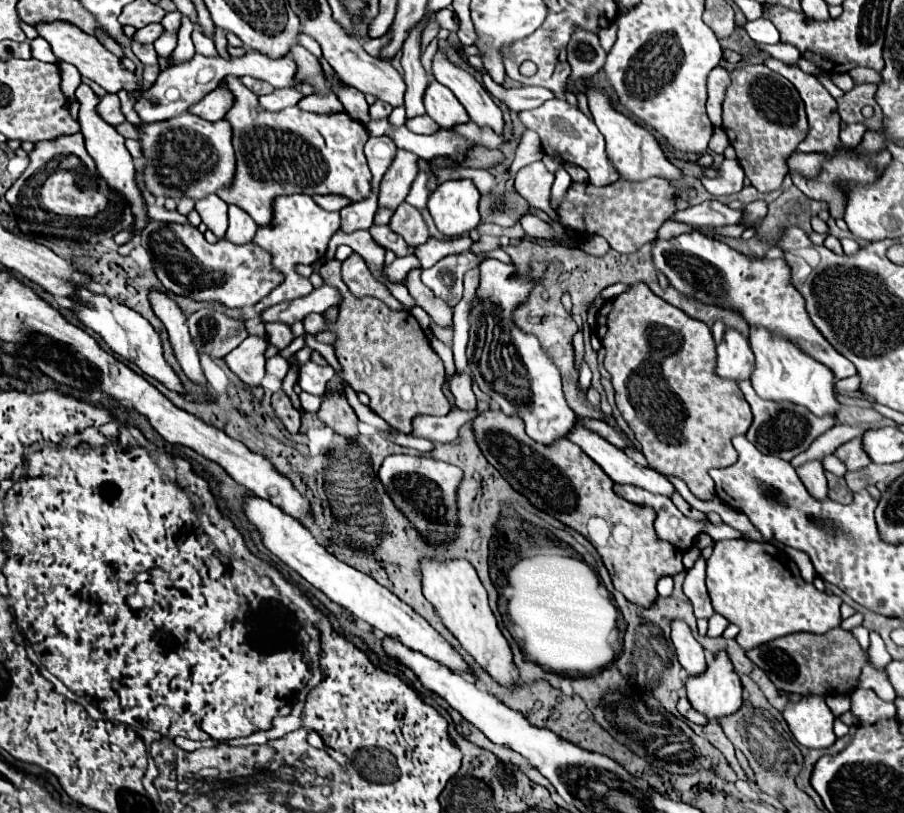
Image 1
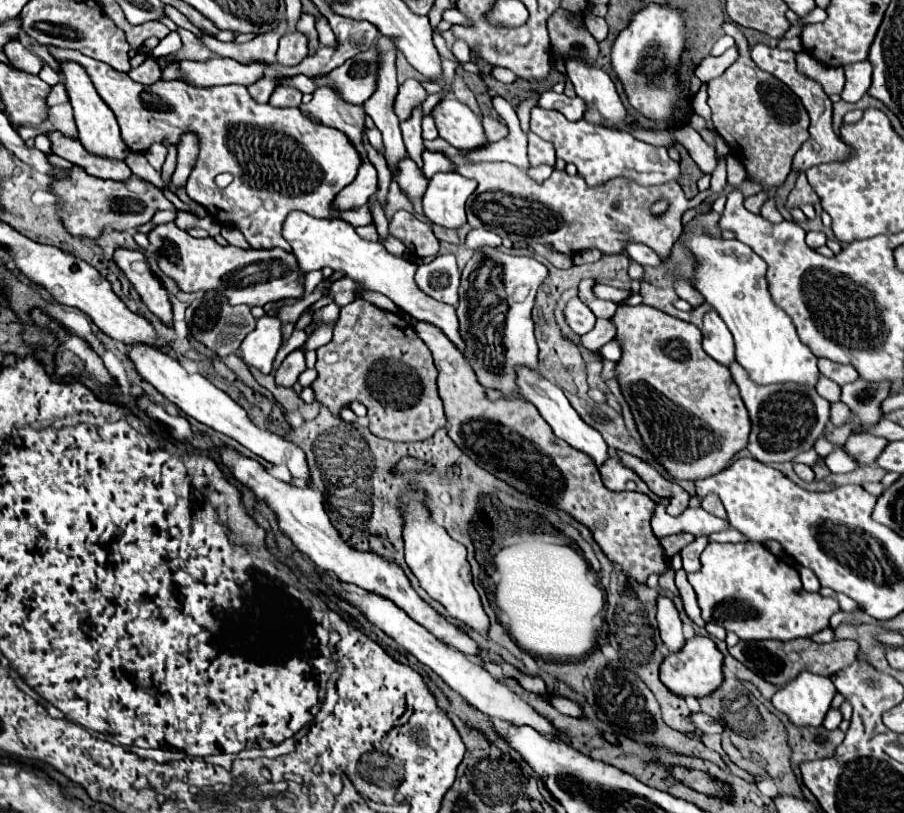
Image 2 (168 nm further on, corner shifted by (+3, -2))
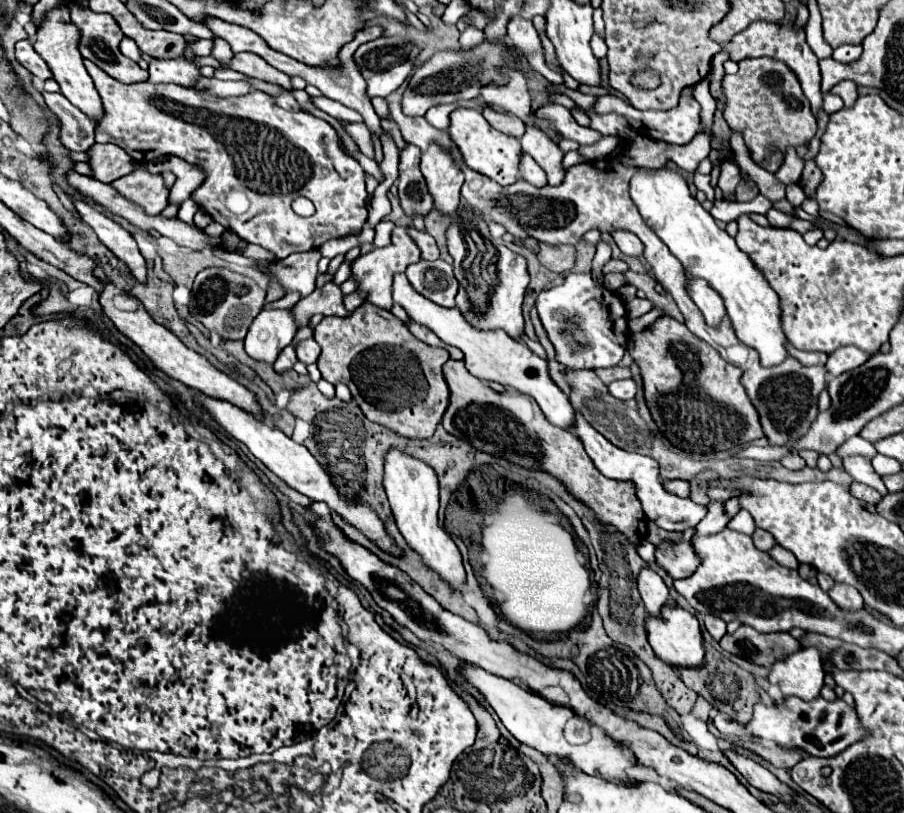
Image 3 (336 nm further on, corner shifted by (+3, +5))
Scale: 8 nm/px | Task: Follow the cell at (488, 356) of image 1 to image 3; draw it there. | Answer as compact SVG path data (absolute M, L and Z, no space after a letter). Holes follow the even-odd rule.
M458 212L452 218L452 224L448 228L448 250L454 258L454 276L460 282L460 290L456 294L456 306L460 308L462 316L468 324L476 326L478 330L504 330L510 338L520 340L524 336L524 316L522 316L522 300L530 282L528 274L528 262L524 256L508 250L502 242L494 240L488 230L478 232L482 240L490 240L496 248L494 258L482 258L472 250L468 244L470 232L472 232L472 216L478 220L478 216L468 212Z

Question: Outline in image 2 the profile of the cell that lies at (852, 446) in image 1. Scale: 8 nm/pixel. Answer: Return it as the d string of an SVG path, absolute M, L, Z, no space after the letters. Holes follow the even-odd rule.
M860 433L856 437L848 439L848 445L844 447L852 457L856 457L862 465L872 465L876 457L884 451L888 445L888 439L872 435L872 433Z

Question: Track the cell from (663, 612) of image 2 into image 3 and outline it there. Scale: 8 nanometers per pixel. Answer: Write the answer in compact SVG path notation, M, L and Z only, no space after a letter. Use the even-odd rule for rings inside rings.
M642 570L640 572L640 576L638 576L638 588L640 588L644 606L646 606L646 610L648 610L650 616L660 614L660 610L664 608L664 604L668 604L668 600L670 600L668 586L652 570Z

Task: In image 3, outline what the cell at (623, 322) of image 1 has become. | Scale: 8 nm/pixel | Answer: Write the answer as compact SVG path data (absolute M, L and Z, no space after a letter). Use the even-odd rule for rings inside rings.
M666 314L660 316L644 332L630 336L628 354L640 368L646 406L672 446L690 454L710 454L764 436L758 412L740 384L742 370L694 336L686 324Z

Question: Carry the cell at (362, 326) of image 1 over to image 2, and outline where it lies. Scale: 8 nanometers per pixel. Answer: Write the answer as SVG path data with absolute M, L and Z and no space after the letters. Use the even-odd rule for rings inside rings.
M356 299L342 307L332 333L332 341L318 349L318 377L312 389L336 417L350 401L359 401L368 409L370 431L390 441L424 441L446 425L430 349L406 319L382 311L366 299Z

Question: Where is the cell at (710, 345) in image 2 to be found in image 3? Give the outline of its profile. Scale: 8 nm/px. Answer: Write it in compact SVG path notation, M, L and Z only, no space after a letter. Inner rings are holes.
M690 278L690 286L688 286L688 294L692 296L694 304L700 308L700 312L704 314L704 320L708 322L708 326L720 326L720 322L726 316L724 310L724 302L720 298L720 294L716 294L716 290L712 290L708 284L704 284L698 278Z

